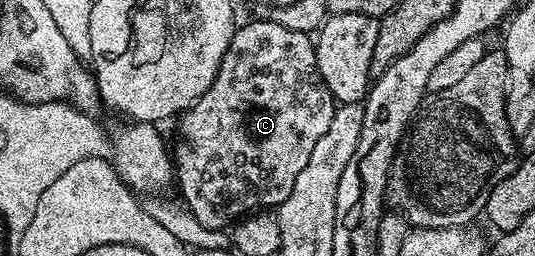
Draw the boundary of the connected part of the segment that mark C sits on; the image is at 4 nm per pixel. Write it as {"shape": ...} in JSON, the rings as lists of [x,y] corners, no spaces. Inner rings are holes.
{"shape":[[[268,18],[253,20],[234,31],[231,42],[221,59],[219,70],[213,79],[213,85],[199,97],[192,106],[180,113],[181,120],[181,149],[175,152],[175,184],[181,187],[181,196],[184,207],[188,208],[200,226],[228,229],[238,218],[246,214],[256,213],[258,210],[273,210],[285,201],[291,194],[291,186],[295,186],[295,178],[307,166],[307,158],[311,158],[311,150],[315,150],[315,142],[327,134],[327,126],[331,126],[331,118],[335,101],[333,95],[327,90],[323,78],[319,74],[317,65],[317,50],[310,33],[299,30],[287,30],[287,26],[279,26],[279,22]]]}

